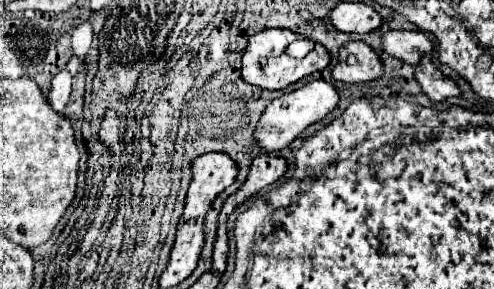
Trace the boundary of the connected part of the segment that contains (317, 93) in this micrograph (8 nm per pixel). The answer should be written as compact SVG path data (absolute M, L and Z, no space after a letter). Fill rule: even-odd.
M324 80L308 82L306 86L290 92L290 94L284 94L284 96L270 102L270 106L262 112L260 122L254 130L254 142L256 142L258 148L262 148L266 152L282 150L296 136L300 136L304 132L304 128L308 128L316 120L322 120L330 110L334 110L336 104L338 104L338 92L334 90L334 86L330 86Z

